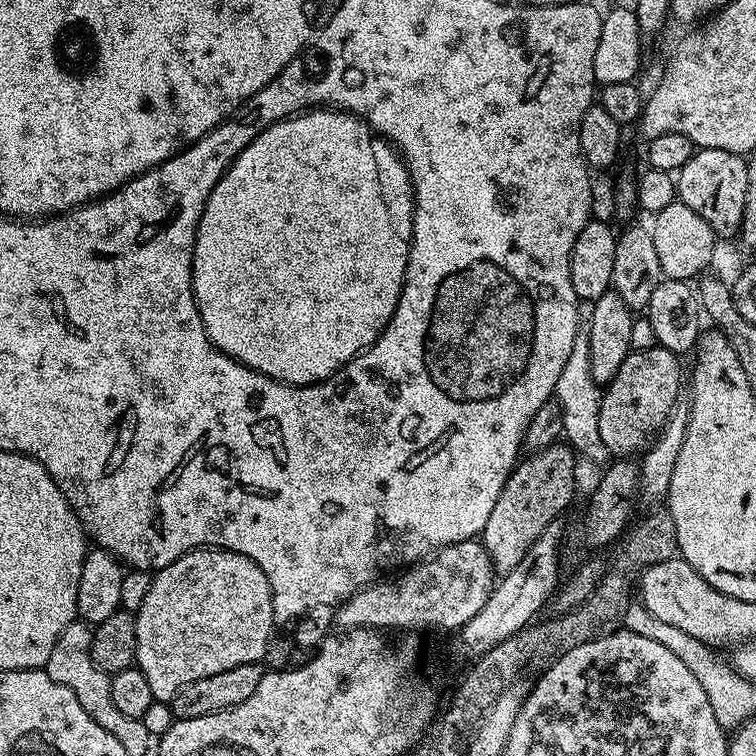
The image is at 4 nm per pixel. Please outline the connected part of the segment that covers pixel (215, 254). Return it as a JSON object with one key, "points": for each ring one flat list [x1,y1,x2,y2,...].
{"points":[[309,110,287,120,279,120,272,124,265,132,260,133,242,154,238,154,232,164,224,171,224,177,214,186,210,198,206,202,204,212,200,216,200,224,196,228,196,245,192,251,192,293,196,295,196,305,200,310,200,317,204,323,204,333,212,340,212,345,232,356,246,368,252,368,255,372,266,374,270,379,277,380,279,384,295,384,303,386,306,384,320,384,329,380,333,374,339,372,344,365,350,363,355,356,371,348,377,338,384,332,384,327,392,321,392,315,400,301,400,295,404,289,404,279,408,269,408,255,412,249,412,213,414,211,414,189,412,187,412,176,408,172,408,166,404,163,399,151,389,141,385,140,379,132,373,130,366,120,347,110]]}

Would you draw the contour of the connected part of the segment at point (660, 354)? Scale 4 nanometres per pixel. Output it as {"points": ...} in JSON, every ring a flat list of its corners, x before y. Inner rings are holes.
{"points":[[659,346,641,348,628,353,626,362,622,362,618,374,602,392,598,432,601,434,601,442,608,454,616,458,635,457,635,452,639,448,647,449,653,437,668,423,674,412,672,407,680,396,680,360,681,357,677,353]]}

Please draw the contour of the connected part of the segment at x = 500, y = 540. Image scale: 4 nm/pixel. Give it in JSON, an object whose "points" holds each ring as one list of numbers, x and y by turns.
{"points":[[557,442,531,453,528,458,521,459,510,474,482,533,482,543,488,557,492,559,492,567,500,574,515,571,537,538,551,524,557,523,560,517,556,516,563,514,564,507,571,502,576,492,578,456,567,443]]}

